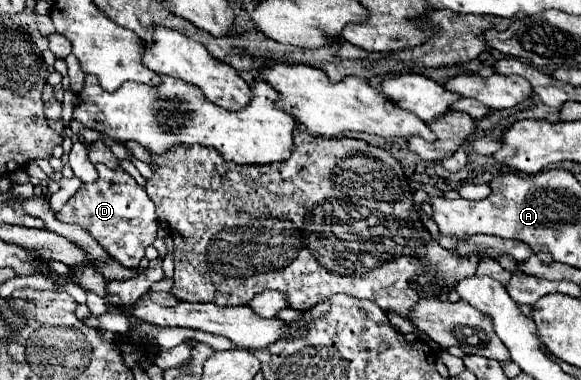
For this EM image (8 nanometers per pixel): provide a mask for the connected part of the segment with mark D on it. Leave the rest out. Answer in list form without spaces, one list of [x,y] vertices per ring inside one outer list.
[[[100,164],[96,170],[100,178],[92,184],[82,184],[56,214],[56,218],[66,224],[80,224],[114,260],[126,268],[138,268],[140,260],[144,258],[144,250],[156,240],[158,220],[154,214],[154,202],[150,202],[146,190],[140,188],[128,172],[112,170]]]

